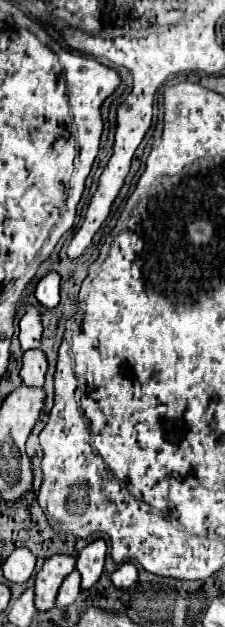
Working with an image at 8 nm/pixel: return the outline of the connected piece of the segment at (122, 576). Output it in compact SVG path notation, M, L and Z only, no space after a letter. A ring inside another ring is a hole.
M123 563L117 567L117 571L111 575L111 581L117 589L129 589L137 583L137 569L131 563Z

